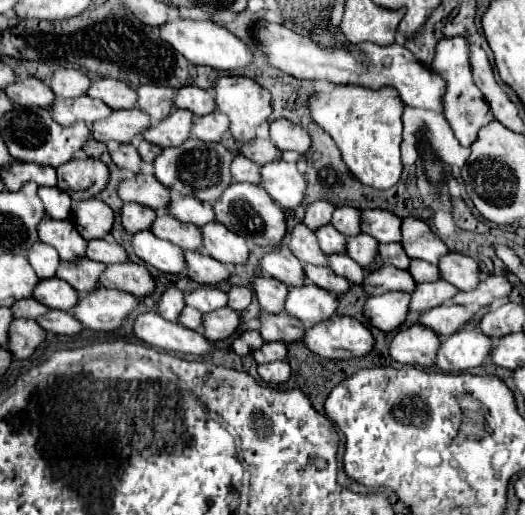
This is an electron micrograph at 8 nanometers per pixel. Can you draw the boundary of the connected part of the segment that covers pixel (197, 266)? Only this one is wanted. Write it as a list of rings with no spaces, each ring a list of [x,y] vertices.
[[[185,251],[187,257],[187,277],[201,285],[219,285],[231,277],[227,265],[215,261],[201,251]]]

